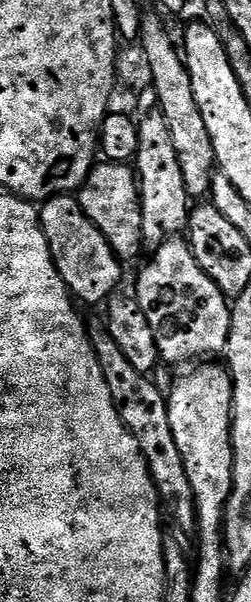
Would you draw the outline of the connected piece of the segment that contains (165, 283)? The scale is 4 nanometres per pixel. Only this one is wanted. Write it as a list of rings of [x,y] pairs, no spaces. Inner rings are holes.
[[[184,238],[167,239],[152,254],[149,264],[137,275],[135,298],[139,309],[143,309],[143,317],[151,324],[151,333],[155,333],[161,359],[192,364],[217,357],[213,355],[220,356],[229,343],[233,316],[230,300],[225,298],[219,285],[203,273]]]

